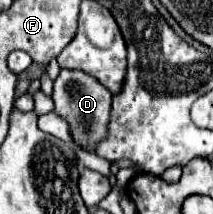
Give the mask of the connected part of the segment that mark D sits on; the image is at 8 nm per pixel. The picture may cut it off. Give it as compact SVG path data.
M61 69L59 77L53 81L53 101L55 101L55 113L67 119L71 125L71 133L75 141L85 147L87 151L95 149L95 141L103 139L103 133L107 133L107 117L111 109L111 93L97 83L91 75L83 71L69 71Z

